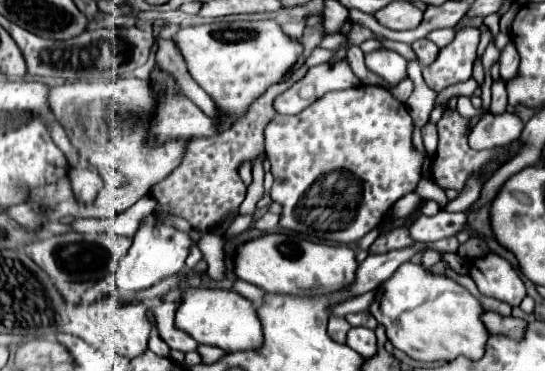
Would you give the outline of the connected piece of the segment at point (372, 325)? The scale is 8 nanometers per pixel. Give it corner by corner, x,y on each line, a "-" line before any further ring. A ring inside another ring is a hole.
351,313
346,315
345,319
352,327
363,326
375,330
378,325
377,320
370,313

